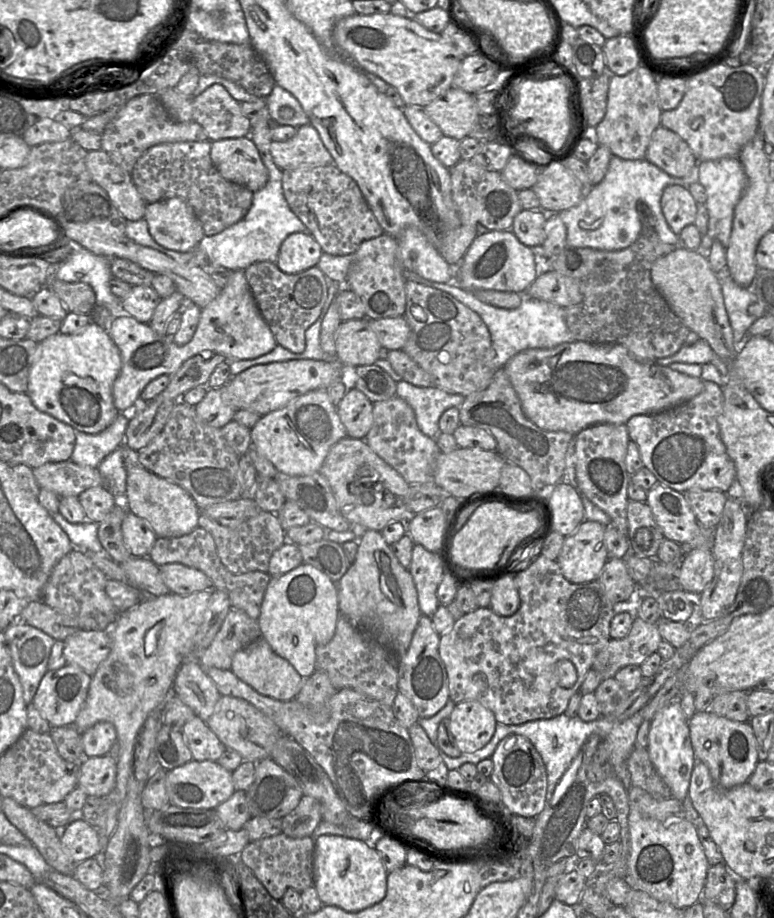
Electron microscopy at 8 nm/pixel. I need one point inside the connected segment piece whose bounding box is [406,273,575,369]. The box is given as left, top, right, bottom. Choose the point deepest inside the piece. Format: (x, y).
(534, 324)

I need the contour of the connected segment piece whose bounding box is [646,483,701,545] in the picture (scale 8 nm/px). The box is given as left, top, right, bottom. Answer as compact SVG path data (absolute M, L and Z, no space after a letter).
M657 483L648 491L646 503L664 538L683 545L698 534L701 525L683 493Z

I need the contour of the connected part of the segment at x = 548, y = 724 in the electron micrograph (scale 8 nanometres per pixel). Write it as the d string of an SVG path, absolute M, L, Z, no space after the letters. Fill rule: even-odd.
M560 714L551 719L538 719L528 721L518 725L496 724L495 732L491 740L480 750L474 753L462 754L459 757L452 758L440 750L440 756L448 770L458 770L464 763L477 765L481 760L491 758L498 743L510 734L517 734L526 737L538 751L546 767L547 772L547 791L545 805L547 805L554 793L557 783L570 766L573 759L581 751L581 748L590 735L595 733L597 720L586 722L578 716L568 717L566 714Z

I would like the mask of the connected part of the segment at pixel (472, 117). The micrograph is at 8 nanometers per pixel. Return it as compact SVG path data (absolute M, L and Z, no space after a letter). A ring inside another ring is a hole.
M451 87L444 95L424 108L426 115L440 128L444 136L461 141L479 125L480 112L475 95Z

